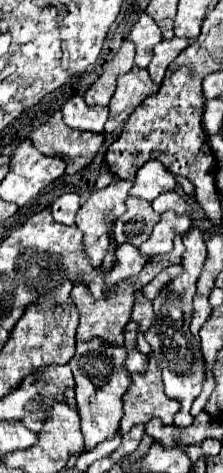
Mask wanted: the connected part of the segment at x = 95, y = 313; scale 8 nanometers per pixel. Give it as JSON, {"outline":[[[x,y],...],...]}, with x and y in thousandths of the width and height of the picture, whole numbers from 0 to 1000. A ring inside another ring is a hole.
{"outline":[[[834,495],[794,497],[780,505],[780,524],[762,535],[740,539],[740,545],[726,545],[722,539],[704,539],[682,552],[664,552],[664,560],[637,569],[637,577],[619,586],[596,586],[574,592],[529,598],[529,607],[484,619],[466,632],[430,636],[413,632],[413,624],[395,619],[395,611],[377,603],[332,603],[323,611],[323,632],[332,641],[350,645],[350,658],[359,658],[359,687],[350,687],[350,700],[341,700],[341,717],[413,717],[422,708],[475,717],[475,721],[511,721],[511,725],[556,725],[556,691],[565,683],[583,679],[583,666],[592,666],[592,649],[601,649],[601,619],[610,615],[637,615],[637,607],[655,598],[673,598],[717,573],[735,573],[744,564],[762,560],[798,560],[812,539],[825,533],[821,503]]]}

